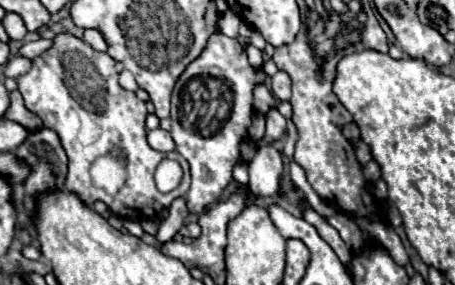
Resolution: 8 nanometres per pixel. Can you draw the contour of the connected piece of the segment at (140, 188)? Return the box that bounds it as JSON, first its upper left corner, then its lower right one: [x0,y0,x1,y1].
[16,33,190,221]

